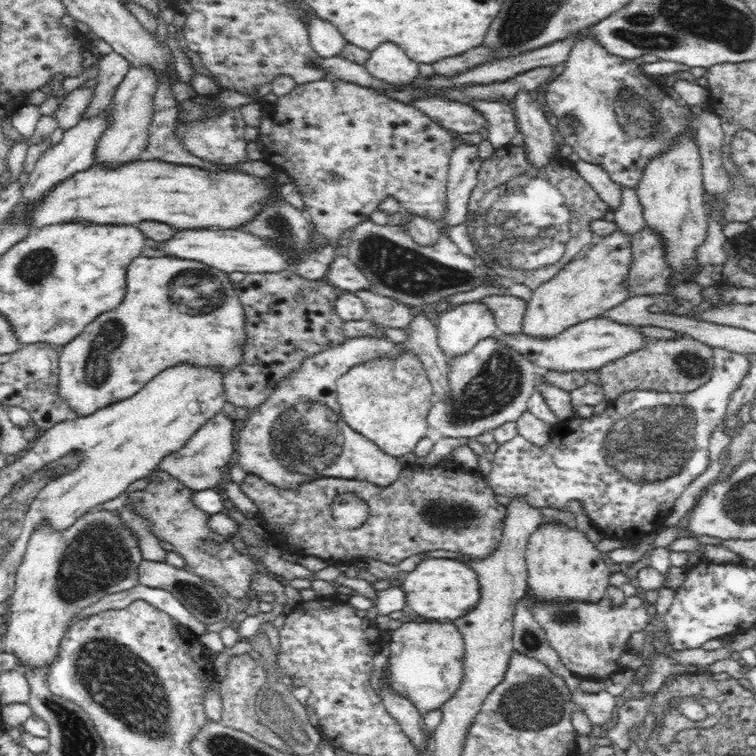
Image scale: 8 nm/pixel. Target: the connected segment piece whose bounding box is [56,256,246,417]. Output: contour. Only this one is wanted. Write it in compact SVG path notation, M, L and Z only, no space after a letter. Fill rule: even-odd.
M138 256L128 266L126 300L110 312L104 312L84 330L60 347L56 391L68 403L72 417L91 415L99 408L134 396L156 374L170 366L224 367L232 371L241 364L242 344L246 337L245 311L236 296L236 289L228 273L201 262L178 258L146 258Z

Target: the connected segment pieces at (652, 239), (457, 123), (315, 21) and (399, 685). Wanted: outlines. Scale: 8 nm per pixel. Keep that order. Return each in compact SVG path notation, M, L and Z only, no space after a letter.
M645 226L632 236L632 262L628 271L627 289L632 296L668 294L669 268L665 260L662 237Z
M424 98L415 101L412 106L418 107L420 111L432 118L440 127L448 131L460 134L473 134L474 132L480 133L482 129L488 129L484 116L469 106L469 104L461 104L448 99Z
M316 16L310 20L306 29L308 29L309 41L312 48L322 58L340 56L342 48L346 46L346 38L327 20L322 20Z
M404 619L388 641L389 657L383 680L396 694L408 699L420 715L441 709L451 700L463 679L464 640L455 624L448 621L414 622Z

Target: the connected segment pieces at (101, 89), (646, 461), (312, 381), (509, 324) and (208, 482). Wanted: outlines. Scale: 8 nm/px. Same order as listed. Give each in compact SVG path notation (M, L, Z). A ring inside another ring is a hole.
M114 51L104 56L95 56L95 61L98 63L98 76L94 86L94 98L82 114L83 119L99 116L108 110L114 100L116 88L132 67L123 56Z
M718 347L711 349L714 362L711 378L692 392L665 393L652 389L623 392L608 402L601 415L558 421L552 426L550 441L545 446L536 446L520 435L499 445L491 462L491 472L485 477L493 492L511 499L524 497L532 507L554 510L567 510L568 502L578 500L586 516L607 538L629 540L657 531L673 512L674 502L688 484L708 468L712 460L708 451L712 432L723 422L730 394L751 368L745 354Z
M360 336L306 358L296 373L280 380L272 394L246 416L237 450L242 470L284 489L322 477L367 480L382 488L390 486L404 466L397 457L380 450L339 420L337 380L356 364L364 364L374 357L397 357L408 350L408 343Z
M510 294L490 295L481 299L491 311L498 332L520 334L527 302Z
M222 411L216 414L196 430L182 448L171 455L165 456L159 462L157 469L177 478L193 491L213 489L221 483L222 470L228 467L228 462L232 460L232 452L234 452L232 446L233 422L234 420L226 417Z

